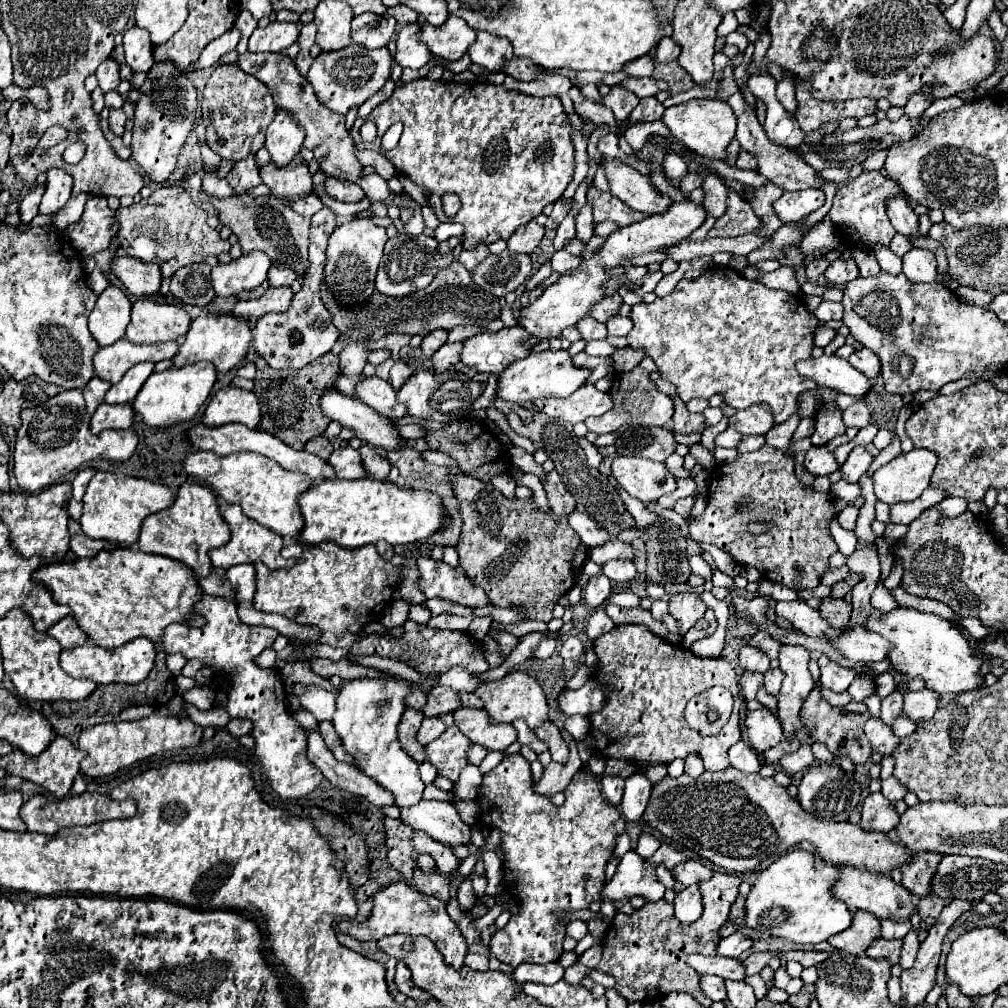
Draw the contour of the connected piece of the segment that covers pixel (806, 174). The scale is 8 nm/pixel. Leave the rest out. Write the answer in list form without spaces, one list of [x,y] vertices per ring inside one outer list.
[[[735,92],[733,96],[729,96],[727,104],[733,108],[733,112],[737,116],[737,136],[735,138],[739,140],[741,150],[747,150],[757,158],[759,174],[763,174],[765,178],[769,178],[771,182],[775,182],[783,190],[805,190],[805,188],[821,188],[823,186],[823,178],[819,178],[815,174],[815,170],[797,156],[795,150],[779,146],[767,138],[763,126],[759,124],[757,116],[755,116],[755,110],[745,102],[741,92]]]

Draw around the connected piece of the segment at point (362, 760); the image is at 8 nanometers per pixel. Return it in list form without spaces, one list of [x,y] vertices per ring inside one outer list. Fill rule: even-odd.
[[[343,680],[337,694],[337,710],[333,714],[333,726],[343,740],[345,750],[355,758],[355,766],[371,776],[377,784],[393,792],[399,808],[413,806],[421,800],[425,784],[419,778],[417,762],[401,748],[397,726],[407,708],[405,696],[411,692],[409,680]]]

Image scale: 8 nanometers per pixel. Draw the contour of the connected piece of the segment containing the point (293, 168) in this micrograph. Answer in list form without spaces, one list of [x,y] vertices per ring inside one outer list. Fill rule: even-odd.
[[[297,154],[291,164],[285,164],[283,168],[275,168],[271,160],[261,168],[261,178],[263,184],[267,184],[273,194],[287,204],[287,200],[295,200],[301,194],[311,192],[311,172],[309,166],[305,164],[303,156]]]

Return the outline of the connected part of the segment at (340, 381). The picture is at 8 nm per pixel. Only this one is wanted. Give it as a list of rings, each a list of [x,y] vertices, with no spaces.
[[[341,374],[341,376],[339,376],[336,382],[337,388],[344,395],[355,396],[355,386],[364,378],[364,374],[353,376],[346,376]]]

